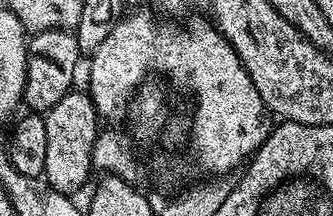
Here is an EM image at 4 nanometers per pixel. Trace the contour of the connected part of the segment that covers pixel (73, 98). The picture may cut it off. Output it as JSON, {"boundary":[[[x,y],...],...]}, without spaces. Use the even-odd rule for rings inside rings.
{"boundary":[[[72,90],[44,114],[48,126],[48,147],[44,158],[44,179],[57,192],[74,194],[92,173],[92,150],[100,131],[100,117],[89,91]]]}

